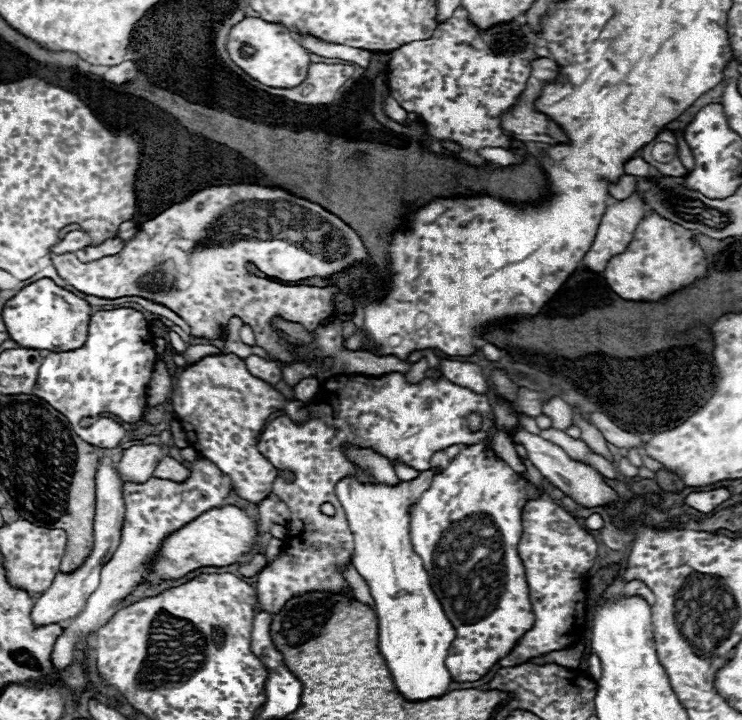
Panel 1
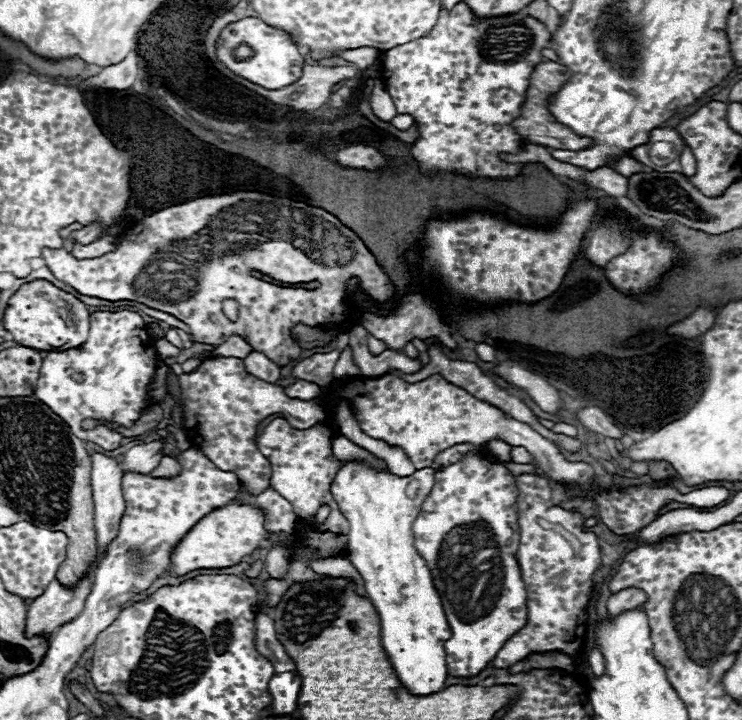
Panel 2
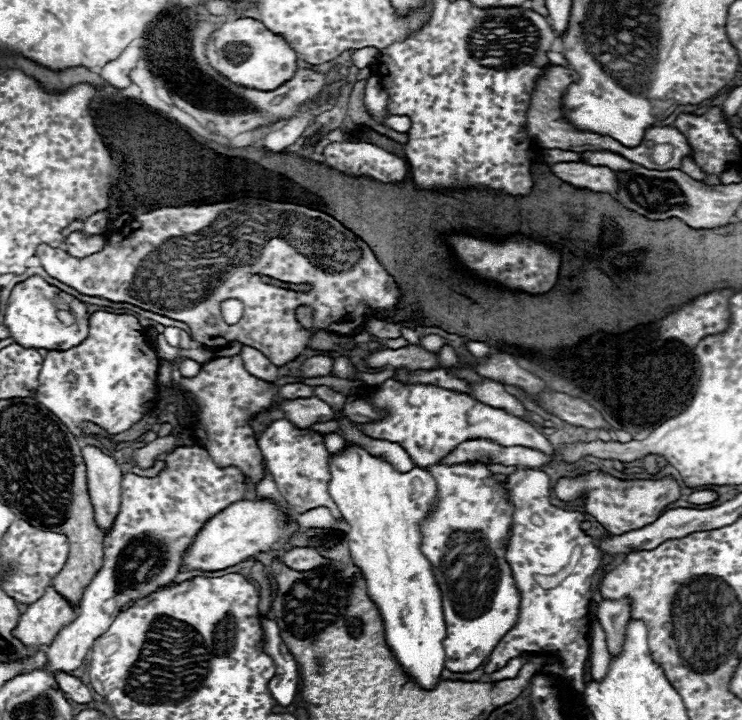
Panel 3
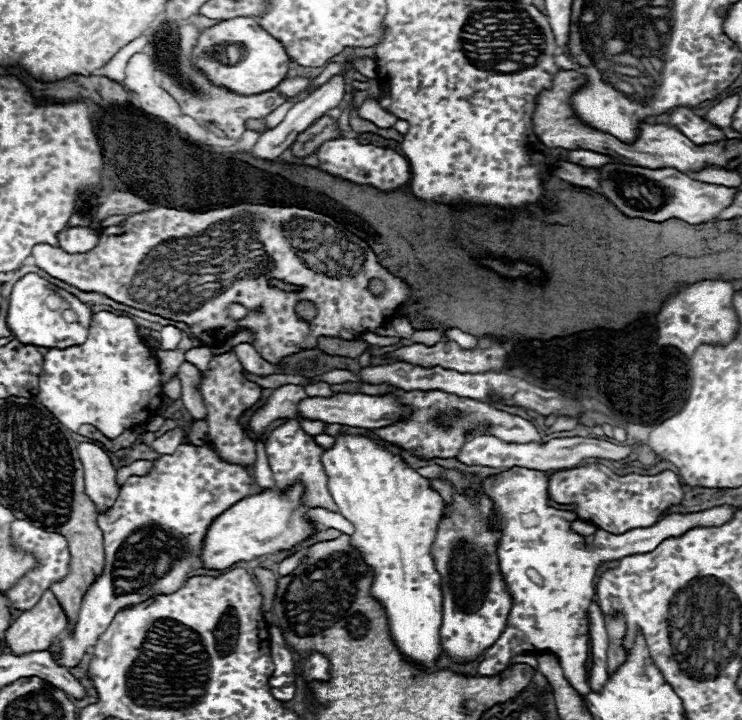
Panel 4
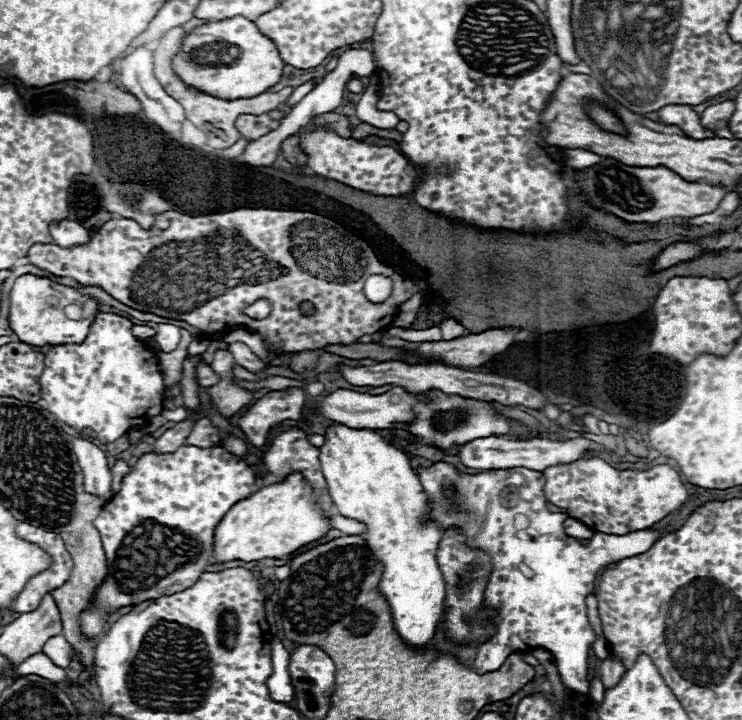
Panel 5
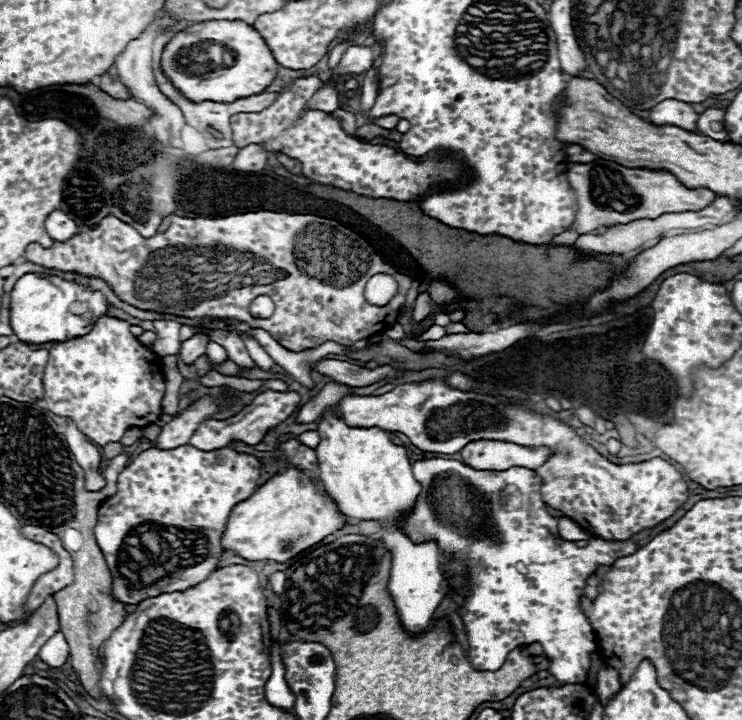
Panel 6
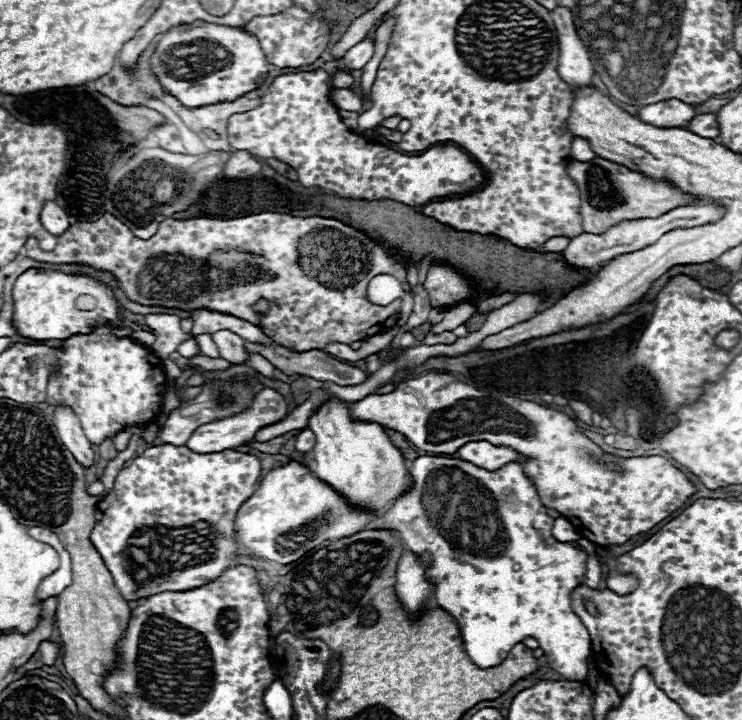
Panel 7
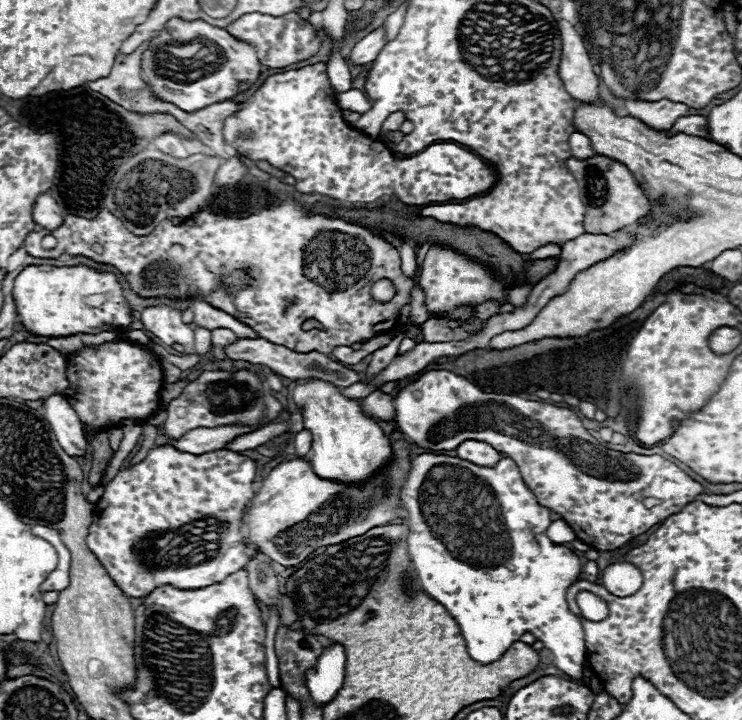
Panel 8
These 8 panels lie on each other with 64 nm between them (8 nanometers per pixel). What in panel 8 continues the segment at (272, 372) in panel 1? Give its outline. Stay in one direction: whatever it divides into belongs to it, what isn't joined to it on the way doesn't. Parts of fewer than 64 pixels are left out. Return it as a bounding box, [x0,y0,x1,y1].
[210,328,238,348]

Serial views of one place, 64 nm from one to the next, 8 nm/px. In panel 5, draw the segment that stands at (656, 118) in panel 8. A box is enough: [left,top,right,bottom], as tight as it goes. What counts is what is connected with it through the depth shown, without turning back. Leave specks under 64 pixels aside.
[658,104,714,140]

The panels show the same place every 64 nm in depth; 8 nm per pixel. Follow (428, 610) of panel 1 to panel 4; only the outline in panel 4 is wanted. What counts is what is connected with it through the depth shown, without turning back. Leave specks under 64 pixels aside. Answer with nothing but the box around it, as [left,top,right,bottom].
[322,434,442,668]

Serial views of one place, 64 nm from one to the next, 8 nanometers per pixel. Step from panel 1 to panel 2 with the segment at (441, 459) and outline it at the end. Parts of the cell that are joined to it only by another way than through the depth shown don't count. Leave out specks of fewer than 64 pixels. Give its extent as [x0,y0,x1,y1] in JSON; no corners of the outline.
[432,444,490,470]

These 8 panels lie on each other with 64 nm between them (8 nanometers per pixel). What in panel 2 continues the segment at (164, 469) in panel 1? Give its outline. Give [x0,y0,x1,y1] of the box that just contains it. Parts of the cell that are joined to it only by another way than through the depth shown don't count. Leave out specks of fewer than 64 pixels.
[150,456,180,478]

